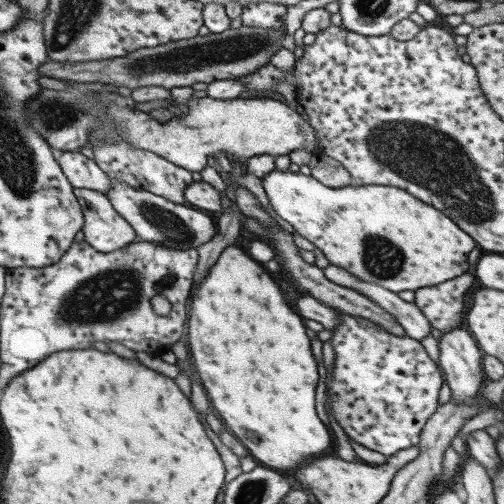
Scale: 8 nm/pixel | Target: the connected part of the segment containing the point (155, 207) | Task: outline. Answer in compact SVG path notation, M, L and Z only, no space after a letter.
M115 179L110 181L111 189L103 194L107 195L116 213L131 225L137 240L157 243L165 248L183 250L196 249L200 244L211 240L212 236L216 234L211 218L208 218L201 210L187 204L172 203L145 190L133 189Z

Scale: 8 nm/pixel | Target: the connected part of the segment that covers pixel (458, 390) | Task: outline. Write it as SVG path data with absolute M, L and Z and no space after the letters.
M457 327L449 332L441 333L438 344L438 362L441 368L442 378L450 388L451 400L456 403L470 403L479 398L479 390L485 380L481 369L483 353L479 350L474 338L469 336L470 332Z

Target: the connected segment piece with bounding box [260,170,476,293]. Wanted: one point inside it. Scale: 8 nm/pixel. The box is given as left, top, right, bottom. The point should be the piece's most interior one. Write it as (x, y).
(381, 234)

